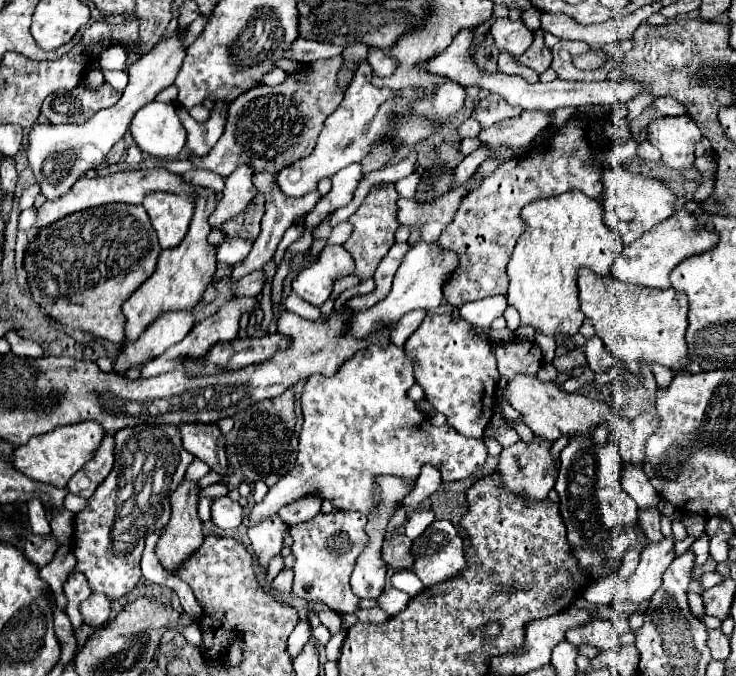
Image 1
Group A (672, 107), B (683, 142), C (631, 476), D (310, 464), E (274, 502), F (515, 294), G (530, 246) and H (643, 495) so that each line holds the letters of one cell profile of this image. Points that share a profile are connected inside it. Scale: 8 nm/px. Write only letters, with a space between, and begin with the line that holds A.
A
B
C H
D E
F G

